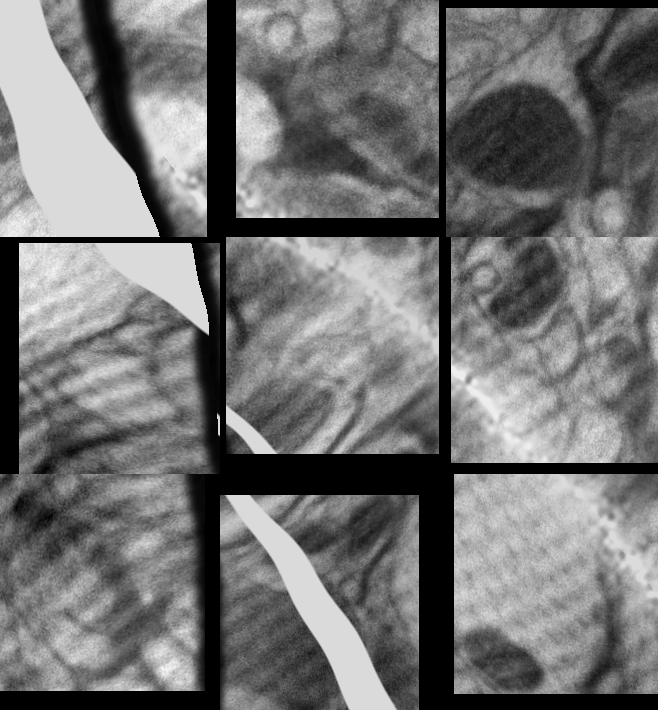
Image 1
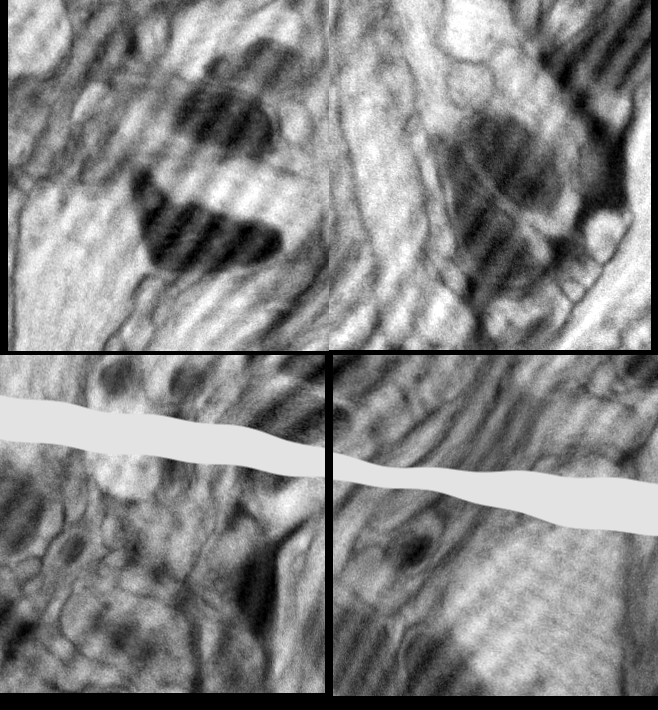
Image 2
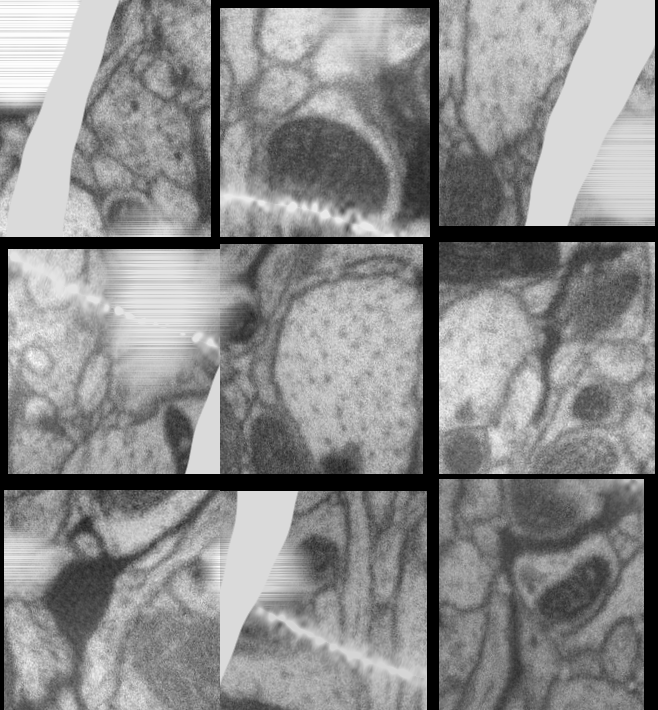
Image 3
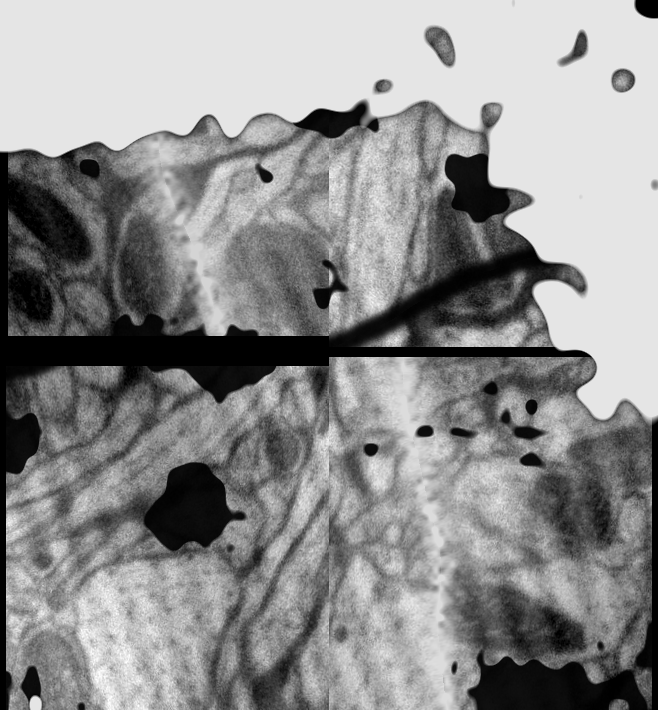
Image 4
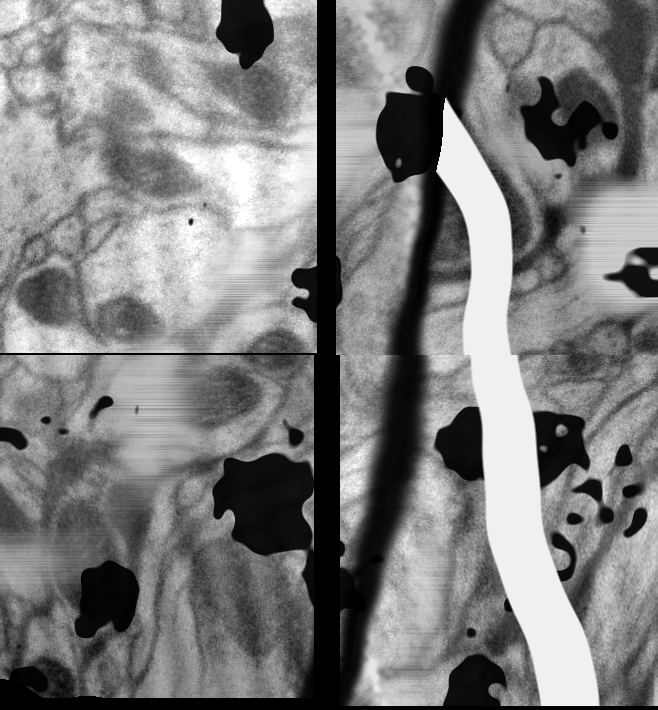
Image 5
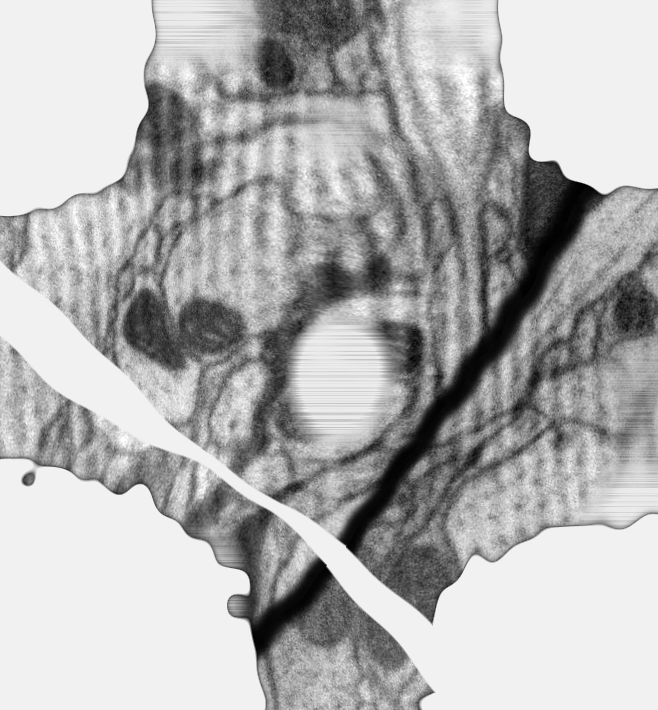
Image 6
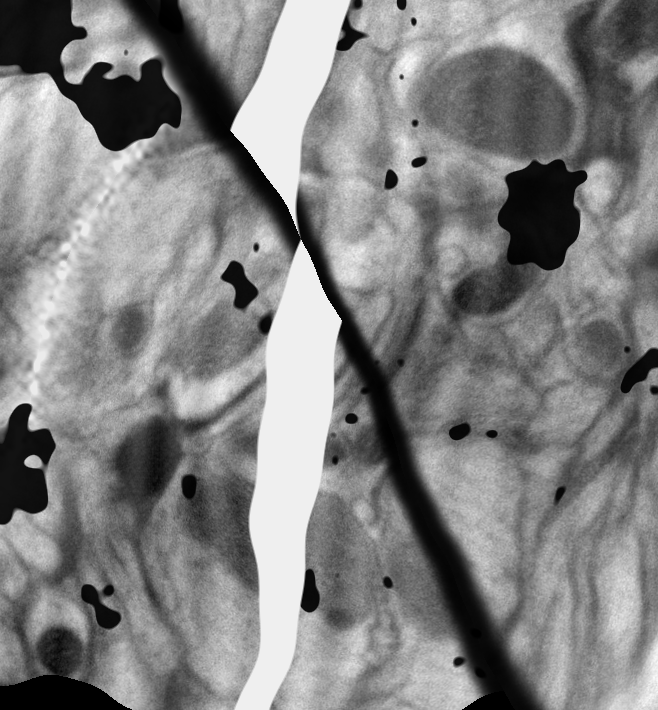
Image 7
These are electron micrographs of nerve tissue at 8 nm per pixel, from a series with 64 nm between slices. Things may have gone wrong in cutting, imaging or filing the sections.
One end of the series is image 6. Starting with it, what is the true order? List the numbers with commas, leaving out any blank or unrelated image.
6, 5, 4, 2, 3, 7, 1

